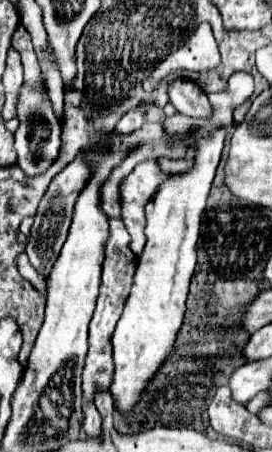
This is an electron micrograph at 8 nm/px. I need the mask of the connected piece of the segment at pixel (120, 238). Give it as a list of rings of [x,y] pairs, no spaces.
[[[110,220],[110,238],[106,242],[106,258],[104,258],[104,266],[102,266],[102,284],[100,284],[100,296],[98,296],[98,306],[94,310],[94,316],[90,320],[90,334],[88,334],[88,358],[86,358],[86,366],[84,366],[84,394],[86,398],[94,398],[96,386],[100,388],[108,388],[112,384],[112,370],[114,370],[114,362],[112,362],[112,334],[116,330],[116,324],[120,320],[120,314],[124,310],[124,302],[132,290],[132,278],[136,272],[136,254],[132,254],[130,250],[130,234],[124,228],[122,220]]]

